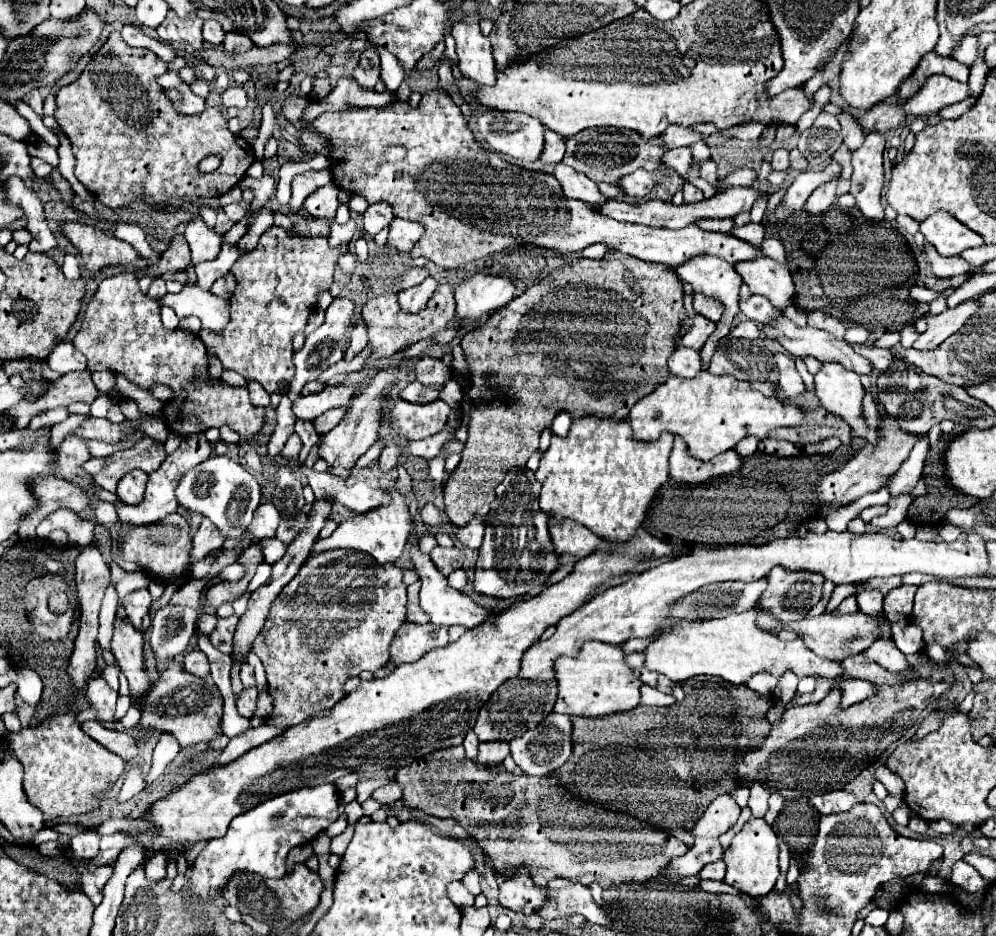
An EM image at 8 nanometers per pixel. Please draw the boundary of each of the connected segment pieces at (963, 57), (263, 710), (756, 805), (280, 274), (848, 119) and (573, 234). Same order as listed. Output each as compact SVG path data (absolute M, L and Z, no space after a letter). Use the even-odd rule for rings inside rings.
M966 35L966 39L960 43L958 51L954 51L952 55L956 61L972 67L978 59L978 37L976 35Z
M260 689L258 703L256 703L256 711L254 711L254 717L266 717L266 715L270 715L270 707L272 707L270 693L268 693L266 689Z
M758 781L752 783L750 791L752 791L752 795L750 795L748 807L752 809L752 815L754 815L754 817L764 817L764 813L766 813L766 809L768 809L770 791L768 791L762 783L758 783Z
M298 215L292 229L278 229L276 225L266 229L260 235L256 249L242 253L230 269L236 279L236 291L230 299L230 323L220 335L208 329L198 333L210 355L218 357L224 369L232 369L248 381L258 381L270 395L276 393L280 397L276 407L276 427L266 445L266 459L270 463L280 455L286 439L294 433L296 423L286 393L286 385L290 385L294 377L292 339L306 327L310 313L318 305L318 295L330 289L336 261L350 251L350 243L340 247L328 243L330 225L330 219Z
M846 109L846 111L840 111L836 115L840 127L842 127L842 135L844 135L844 143L854 151L858 149L862 143L864 143L864 129L862 125L856 121L856 117Z
M442 91L426 93L418 107L410 107L408 103L394 101L392 105L380 109L352 107L350 111L342 111L342 113L322 113L314 121L314 129L326 135L334 145L334 151L330 155L332 175L336 177L334 183L340 189L346 189L350 193L362 193L368 203L376 203L376 201L390 203L396 217L422 221L426 233L422 235L422 241L410 251L410 255L428 257L430 261L442 267L460 267L474 259L494 255L510 245L526 245L526 243L544 249L554 249L562 255L582 251L584 247L594 243L604 243L614 251L638 257L642 261L666 263L668 267L680 267L698 255L714 255L728 263L752 261L764 257L764 251L760 247L750 245L748 241L742 241L730 233L702 231L694 223L686 225L684 229L672 231L672 229L656 229L656 227L634 225L634 223L620 223L616 219L600 215L598 211L592 211L584 201L562 195L562 189L558 187L554 175L516 167L504 161L502 157L498 157L496 153L482 149L476 143L472 131L468 129L460 107ZM390 147L404 147L406 155L394 161L382 157ZM372 157L378 161L378 169L376 173L366 173L364 163L366 159ZM396 171L402 171L404 175L396 179L394 177Z

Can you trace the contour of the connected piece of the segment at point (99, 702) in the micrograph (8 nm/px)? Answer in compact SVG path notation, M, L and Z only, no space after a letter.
M102 677L88 681L86 699L88 699L90 707L96 711L96 717L100 721L114 721L116 697L118 697L118 693Z

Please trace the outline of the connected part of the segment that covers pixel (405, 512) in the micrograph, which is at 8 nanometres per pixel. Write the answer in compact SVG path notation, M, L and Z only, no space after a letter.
M390 479L386 487L386 495L392 499L390 505L382 505L376 509L370 509L366 513L360 513L344 523L338 525L338 529L326 537L326 539L316 539L310 555L322 553L322 551L332 551L332 549L356 549L372 555L378 563L388 563L396 561L406 545L406 539L412 529L412 515L410 515L410 505L404 493L398 489L398 479Z

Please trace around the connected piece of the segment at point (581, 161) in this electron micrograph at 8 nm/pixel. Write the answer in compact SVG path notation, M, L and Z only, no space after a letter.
M592 127L590 131L582 131L570 139L566 139L566 155L564 163L574 167L576 171L588 175L594 183L610 183L616 185L628 173L636 169L656 171L662 165L662 157L666 153L664 141L660 137L644 139L636 131L616 129L616 127Z

